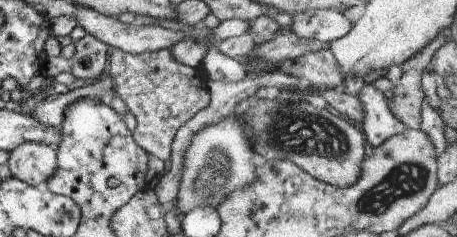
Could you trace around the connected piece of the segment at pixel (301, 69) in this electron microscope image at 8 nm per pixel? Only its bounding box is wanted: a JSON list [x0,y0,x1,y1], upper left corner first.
[271,49,344,90]

